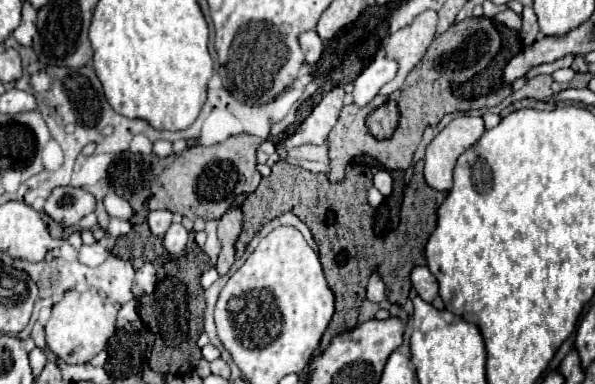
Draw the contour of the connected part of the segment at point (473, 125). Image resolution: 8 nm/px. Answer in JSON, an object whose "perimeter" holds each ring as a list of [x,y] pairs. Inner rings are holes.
{"perimeter":[[[462,115],[452,119],[426,149],[426,183],[436,191],[452,189],[452,171],[456,159],[484,135],[484,119]]]}

